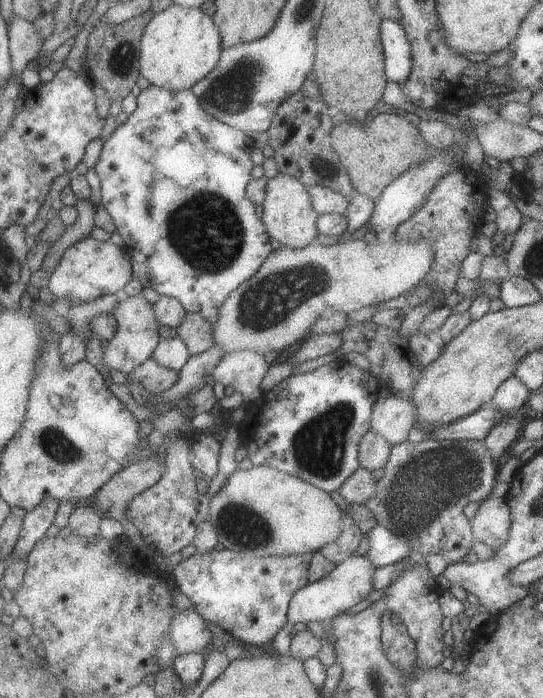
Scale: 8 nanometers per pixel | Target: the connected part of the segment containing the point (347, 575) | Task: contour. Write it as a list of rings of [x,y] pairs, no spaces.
[[[353,554],[335,565],[333,572],[318,580],[310,582],[301,588],[295,596],[288,612],[288,622],[293,624],[307,624],[307,622],[330,622],[335,616],[344,614],[359,602],[365,599],[374,589],[374,573],[376,565],[369,556]]]

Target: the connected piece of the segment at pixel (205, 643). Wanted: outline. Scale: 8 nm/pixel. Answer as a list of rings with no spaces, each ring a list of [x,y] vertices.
[[[196,608],[185,609],[177,614],[176,619],[172,620],[172,638],[176,645],[179,655],[185,653],[204,653],[206,654],[212,648],[213,632],[207,626],[208,621]]]

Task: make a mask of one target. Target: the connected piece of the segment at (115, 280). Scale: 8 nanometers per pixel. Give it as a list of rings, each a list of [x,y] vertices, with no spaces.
[[[89,236],[69,247],[59,266],[50,273],[50,292],[54,298],[64,300],[72,307],[123,290],[134,278],[134,266],[132,256],[126,248],[117,247],[109,240],[101,241]]]

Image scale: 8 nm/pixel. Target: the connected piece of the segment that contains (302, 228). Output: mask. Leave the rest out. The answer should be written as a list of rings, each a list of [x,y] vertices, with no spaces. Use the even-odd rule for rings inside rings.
[[[279,173],[269,180],[266,191],[266,199],[262,205],[262,219],[270,237],[278,240],[281,246],[291,248],[305,248],[317,242],[321,233],[318,229],[321,214],[317,212],[312,202],[308,186],[294,176]]]

